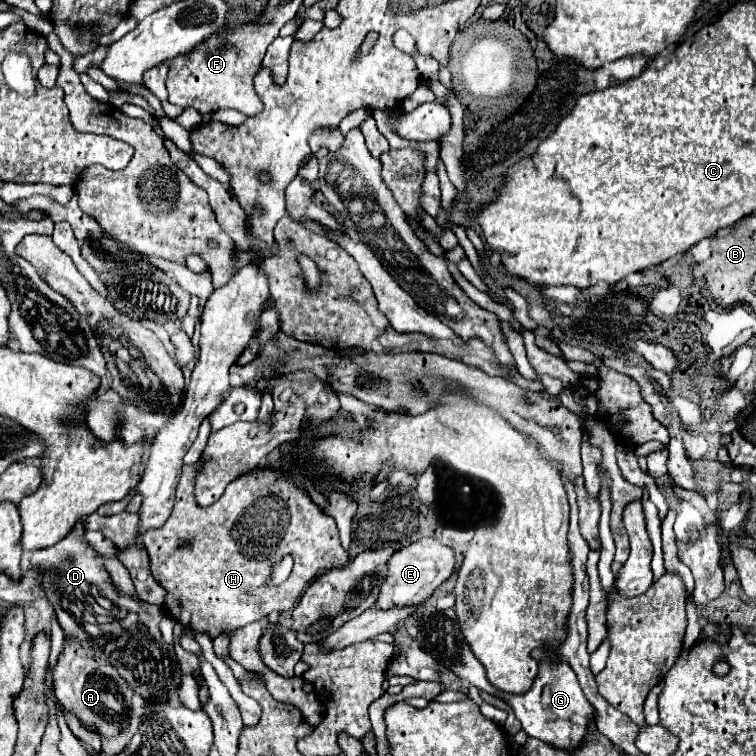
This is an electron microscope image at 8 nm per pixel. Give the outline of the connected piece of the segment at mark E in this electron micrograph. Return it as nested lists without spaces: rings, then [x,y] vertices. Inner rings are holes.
[[[422,538],[398,552],[388,560],[388,572],[384,576],[378,600],[374,608],[378,610],[390,610],[390,608],[406,608],[406,606],[418,606],[424,600],[428,600],[434,590],[452,576],[454,572],[454,552],[452,548],[440,544],[436,538]]]

